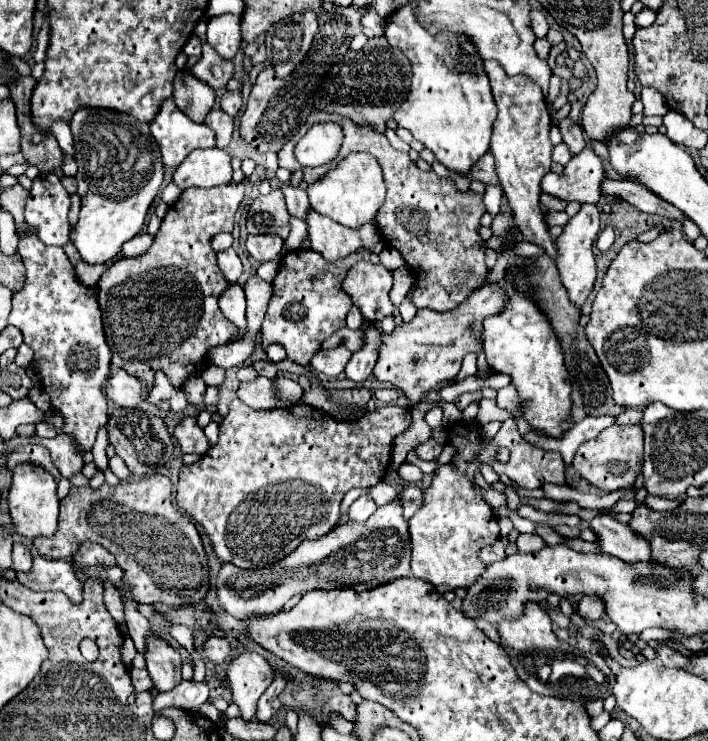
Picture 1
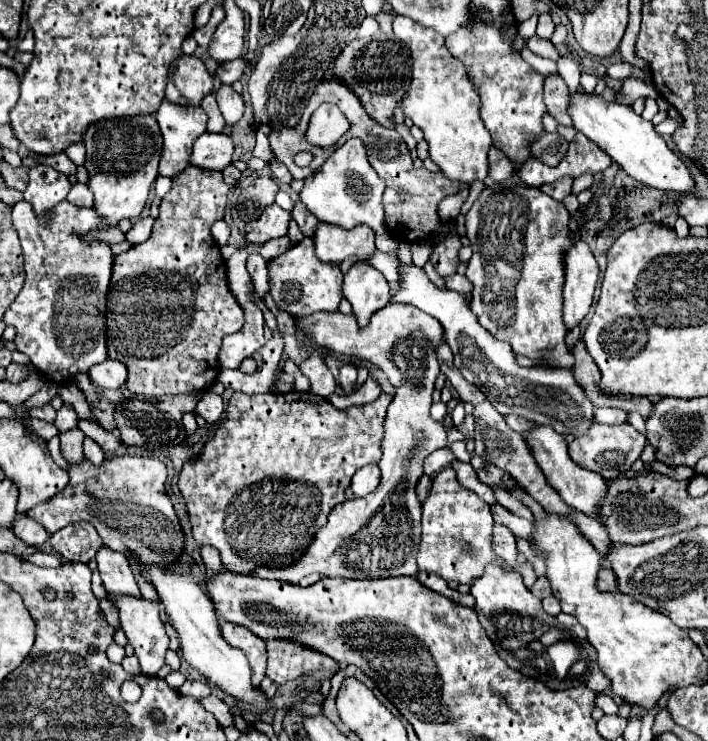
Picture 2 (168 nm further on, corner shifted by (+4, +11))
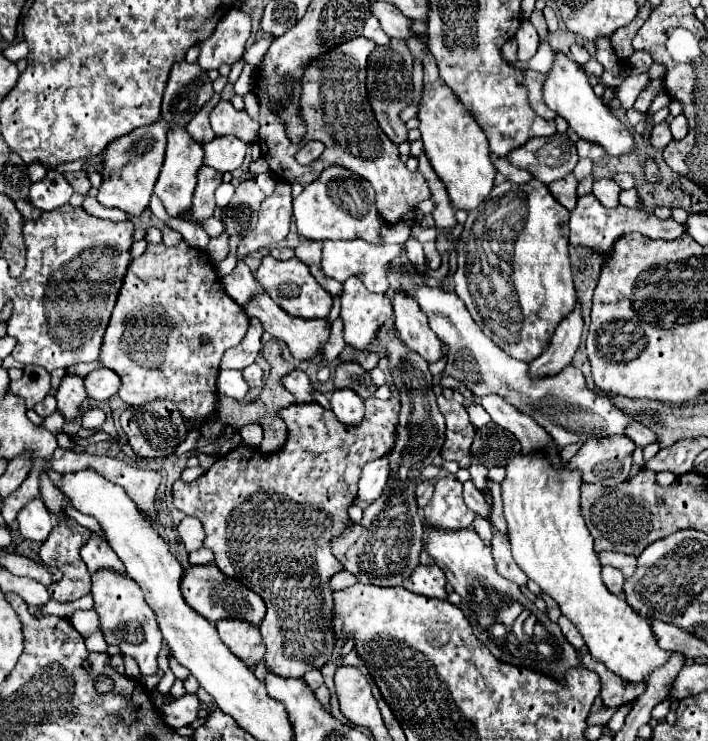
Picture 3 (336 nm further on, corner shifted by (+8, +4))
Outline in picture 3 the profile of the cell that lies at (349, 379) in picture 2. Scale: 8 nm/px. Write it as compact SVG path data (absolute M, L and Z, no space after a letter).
M349 388L335 390L331 396L331 410L343 424L359 424L363 420L363 400Z

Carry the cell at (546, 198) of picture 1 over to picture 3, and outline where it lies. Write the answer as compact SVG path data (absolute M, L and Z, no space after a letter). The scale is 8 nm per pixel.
M567 174L567 178L561 178L557 182L551 182L549 186L549 192L555 196L555 200L565 206L567 210L573 210L575 208L575 202L577 202L577 180L573 174Z

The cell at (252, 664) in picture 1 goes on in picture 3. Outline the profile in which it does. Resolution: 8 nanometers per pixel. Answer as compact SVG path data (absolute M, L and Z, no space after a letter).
M221 620L217 624L217 632L231 652L249 668L255 668L261 662L265 648L261 644L259 628L251 628L251 624L241 624L237 620Z

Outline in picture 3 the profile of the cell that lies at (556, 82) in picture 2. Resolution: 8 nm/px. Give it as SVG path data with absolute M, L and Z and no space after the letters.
M527 70L527 74L525 74L525 84L527 84L527 90L529 90L531 108L541 118L555 120L557 114L553 110L549 110L547 104L543 102L543 86L545 86L545 80L547 80L547 74L541 74L541 72L535 72L535 70Z

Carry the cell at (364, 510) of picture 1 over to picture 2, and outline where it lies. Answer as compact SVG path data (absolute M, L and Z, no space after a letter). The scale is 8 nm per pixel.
M365 465L365 467L361 467L353 475L353 481L351 481L351 489L353 489L355 497L365 497L367 493L375 491L377 485L379 485L379 479L381 479L381 473L379 473L377 465Z

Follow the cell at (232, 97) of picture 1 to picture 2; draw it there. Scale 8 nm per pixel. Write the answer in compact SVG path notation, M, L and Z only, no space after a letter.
M221 85L217 89L217 103L223 113L227 125L235 125L245 113L245 101L239 93L235 93L229 85Z

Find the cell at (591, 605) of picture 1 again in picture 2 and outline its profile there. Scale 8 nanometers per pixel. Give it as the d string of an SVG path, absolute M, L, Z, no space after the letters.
M603 567L603 569L599 571L597 587L599 587L601 591L617 591L617 581L615 581L615 573L613 573L613 569Z

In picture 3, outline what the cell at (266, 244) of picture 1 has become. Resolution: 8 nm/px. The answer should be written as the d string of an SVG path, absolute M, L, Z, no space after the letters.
M279 180L275 194L265 198L259 210L259 222L253 232L247 232L237 248L239 260L247 254L265 248L277 246L289 234L293 208L291 208L291 184Z

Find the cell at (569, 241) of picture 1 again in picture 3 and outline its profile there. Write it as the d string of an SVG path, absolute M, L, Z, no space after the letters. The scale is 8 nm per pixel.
M577 300L575 308L555 328L549 348L529 364L529 372L533 376L547 376L571 364L571 358L581 340L581 332L583 332L583 314L581 304Z

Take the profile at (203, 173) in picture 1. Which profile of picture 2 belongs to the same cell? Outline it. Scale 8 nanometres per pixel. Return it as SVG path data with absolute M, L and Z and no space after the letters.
M203 133L195 145L191 155L191 165L197 165L201 169L215 169L223 171L231 163L235 151L235 143L225 133Z

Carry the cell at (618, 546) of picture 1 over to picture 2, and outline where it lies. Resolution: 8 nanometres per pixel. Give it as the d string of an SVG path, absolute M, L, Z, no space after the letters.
M535 425L535 429L531 429L531 437L527 437L527 445L531 447L531 455L535 457L537 465L543 469L547 483L563 497L563 501L569 507L573 507L593 519L599 519L597 503L603 497L603 493L607 491L607 483L603 477L599 477L599 473L591 473L591 471L579 467L577 463L573 463L573 459L567 453L567 441L563 439L563 435L555 433L555 429L551 429L547 425Z

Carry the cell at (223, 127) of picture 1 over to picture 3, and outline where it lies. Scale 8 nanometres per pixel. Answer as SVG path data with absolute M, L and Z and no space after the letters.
M219 94L211 96L209 102L205 102L205 106L193 116L193 120L187 124L187 130L191 132L191 136L195 136L195 140L199 140L201 144L205 142L211 142L215 138L213 130L211 130L211 124L209 124L209 112L211 108L219 102Z

